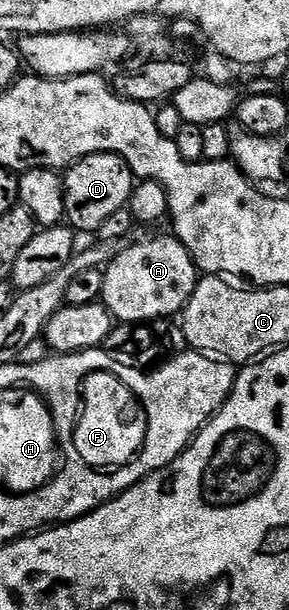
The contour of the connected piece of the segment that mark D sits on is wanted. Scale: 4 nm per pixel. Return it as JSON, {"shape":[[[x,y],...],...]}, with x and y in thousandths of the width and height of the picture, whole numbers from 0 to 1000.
{"shape":[[[343,248],[322,254],[284,257],[218,282],[215,292],[221,295],[221,357],[232,370],[266,382],[287,382],[287,379],[343,380],[346,372],[367,369],[370,359],[391,349],[439,341],[443,325],[457,321],[464,305],[464,289],[450,270],[419,254],[401,254],[391,248]]]}

